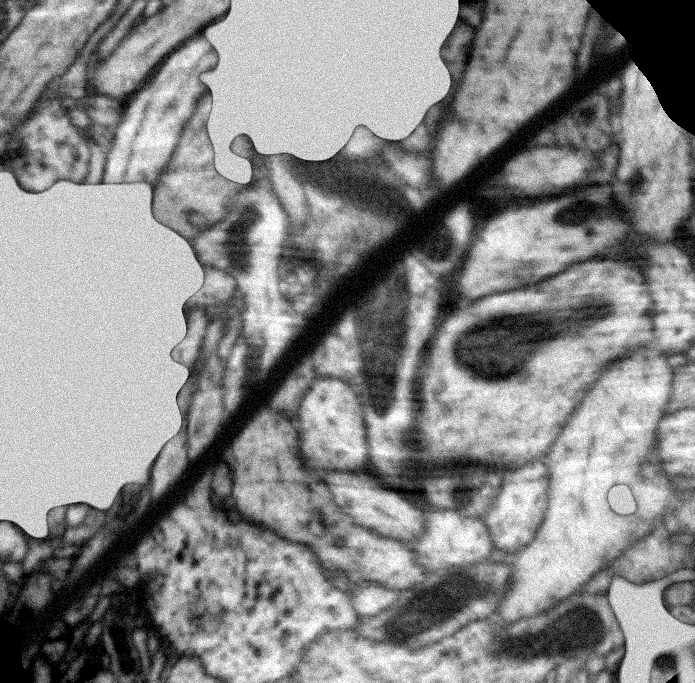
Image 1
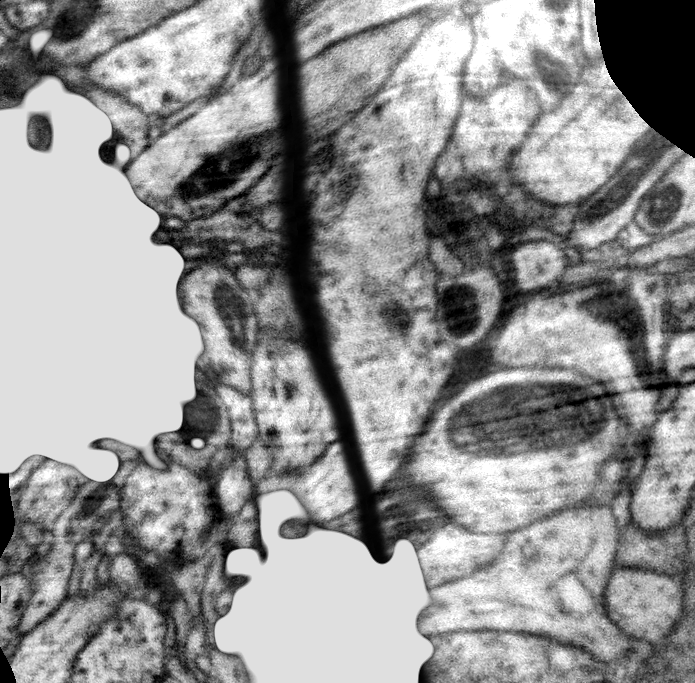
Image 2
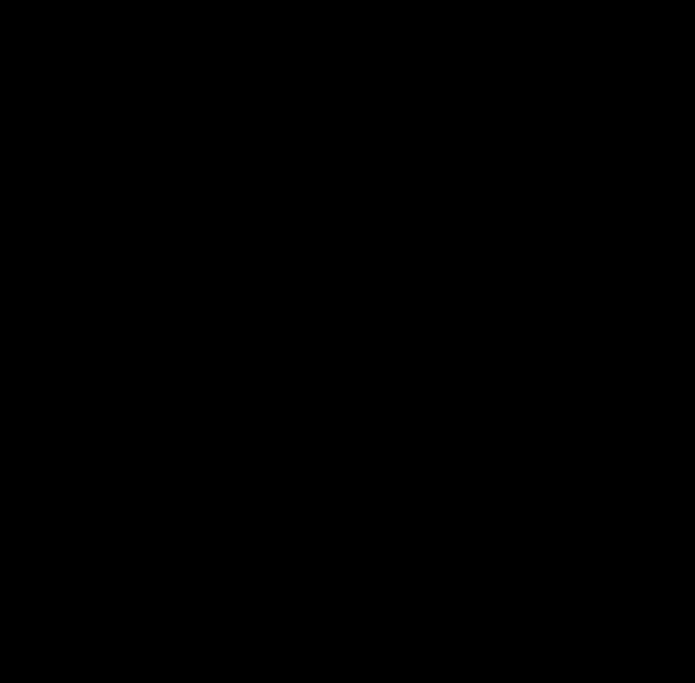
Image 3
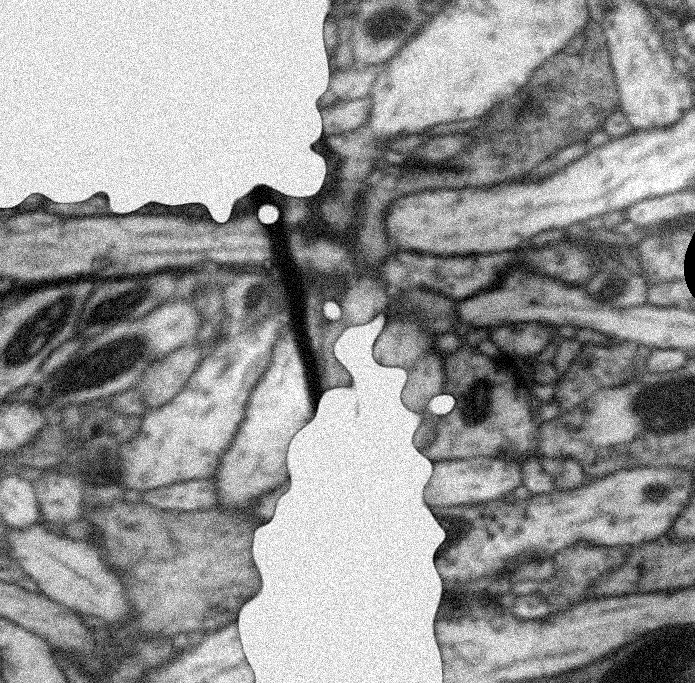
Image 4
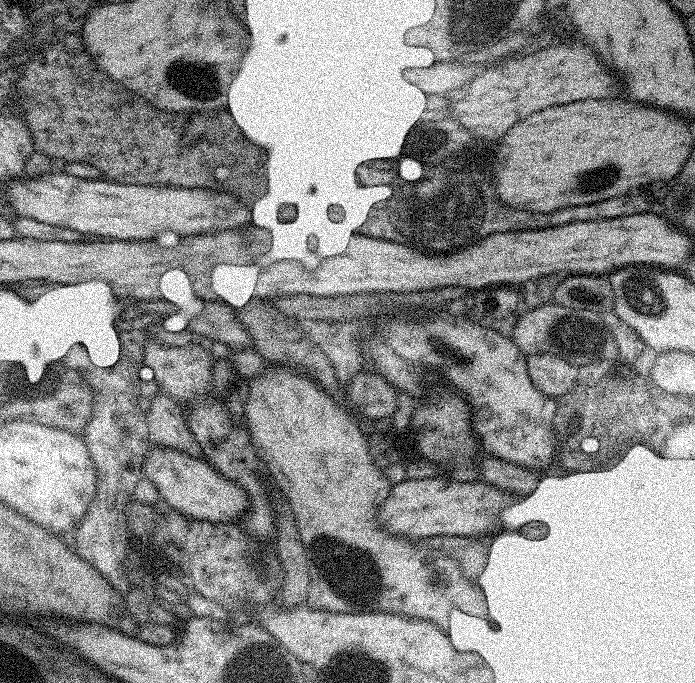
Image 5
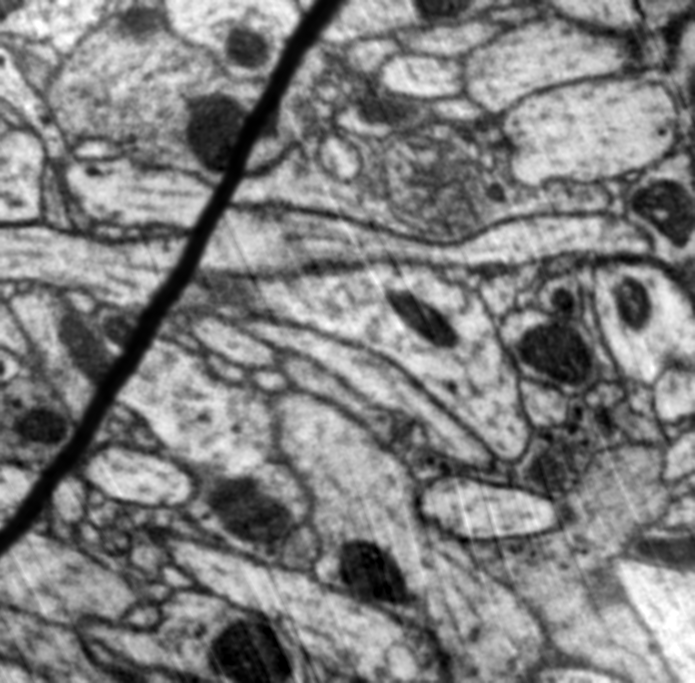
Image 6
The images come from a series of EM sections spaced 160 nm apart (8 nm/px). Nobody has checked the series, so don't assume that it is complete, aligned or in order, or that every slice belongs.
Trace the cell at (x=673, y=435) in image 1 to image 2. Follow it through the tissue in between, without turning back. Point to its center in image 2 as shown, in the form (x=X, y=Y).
(x=645, y=605)

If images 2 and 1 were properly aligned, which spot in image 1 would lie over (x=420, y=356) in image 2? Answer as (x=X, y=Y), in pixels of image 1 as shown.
(x=406, y=288)

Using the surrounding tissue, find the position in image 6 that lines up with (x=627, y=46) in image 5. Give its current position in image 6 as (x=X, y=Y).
(x=588, y=34)

